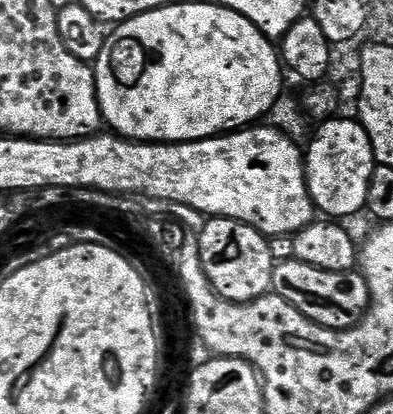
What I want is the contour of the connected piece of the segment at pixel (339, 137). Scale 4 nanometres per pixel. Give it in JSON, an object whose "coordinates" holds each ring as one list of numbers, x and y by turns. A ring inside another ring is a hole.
{"coordinates":[[335,117,325,120,314,135,314,140,304,151,306,161,306,184,315,208,323,216,346,221,349,215,365,208,370,182,375,169,374,150,368,133,357,118]]}

